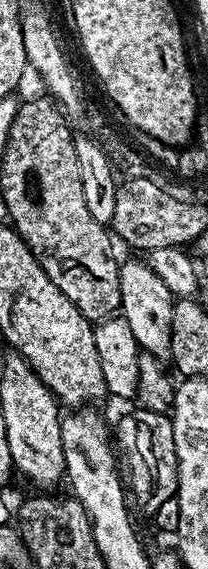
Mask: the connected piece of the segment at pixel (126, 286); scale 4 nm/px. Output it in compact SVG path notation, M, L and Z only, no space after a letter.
M145 259L121 261L118 273L120 274L120 314L132 329L132 338L136 338L139 349L150 352L157 360L170 360L172 346L172 310L176 298L164 286L160 274L152 270Z

